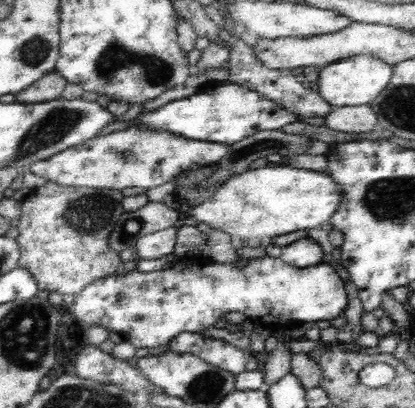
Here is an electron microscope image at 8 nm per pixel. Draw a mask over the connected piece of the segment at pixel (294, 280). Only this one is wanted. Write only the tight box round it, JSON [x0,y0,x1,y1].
[73,256,348,348]

